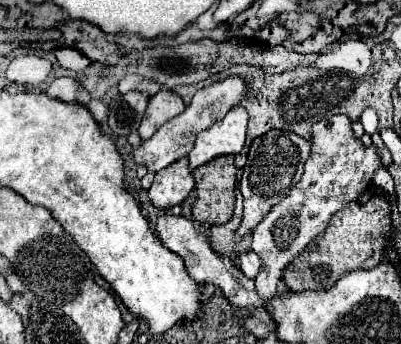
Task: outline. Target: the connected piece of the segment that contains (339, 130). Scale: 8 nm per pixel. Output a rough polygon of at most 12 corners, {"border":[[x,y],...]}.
{"border":[[343,114],[311,128],[297,186],[253,230],[255,286],[283,268],[383,168]]}

